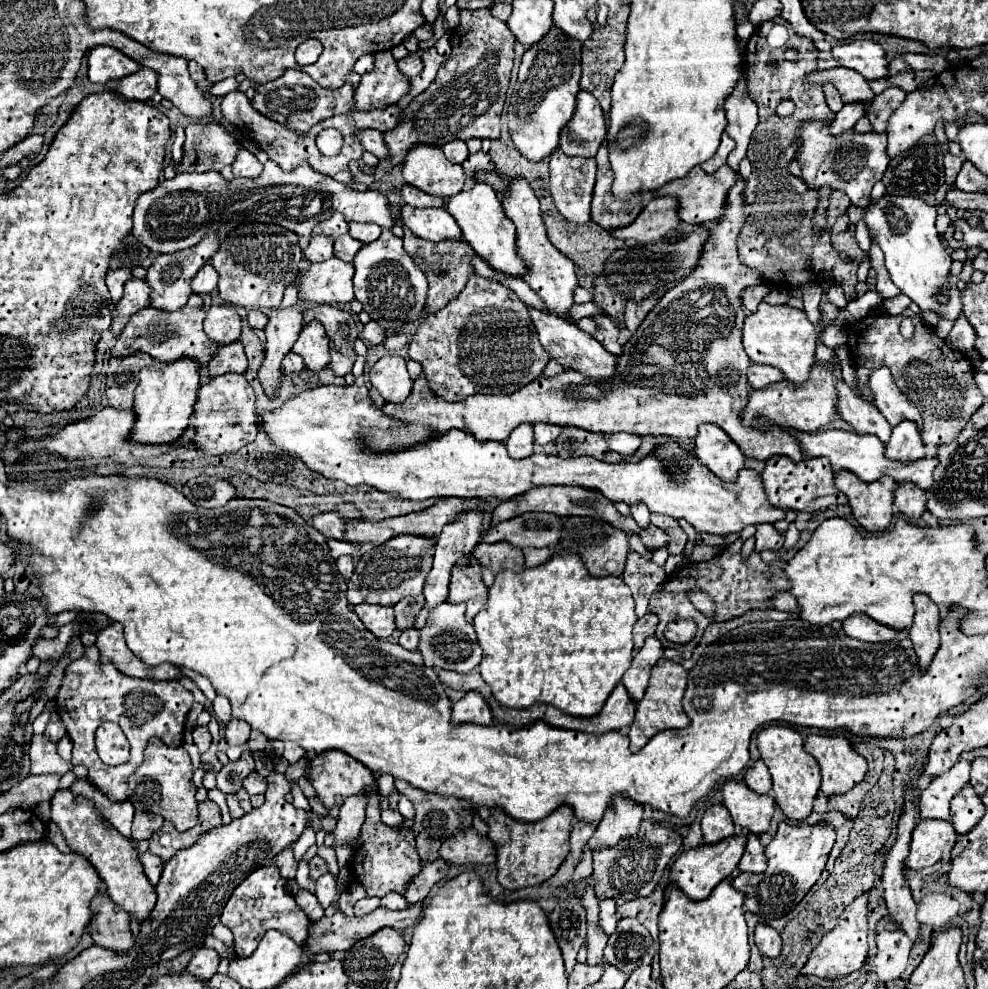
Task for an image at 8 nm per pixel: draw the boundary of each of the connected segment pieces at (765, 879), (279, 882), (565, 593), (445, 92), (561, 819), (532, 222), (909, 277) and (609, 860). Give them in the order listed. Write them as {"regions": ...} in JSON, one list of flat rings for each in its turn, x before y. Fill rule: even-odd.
{"regions":[[[779,823,777,835,765,847,769,865,765,873,741,873,733,879,733,887,745,893,745,909,767,919,777,919,795,909,825,869,829,851,835,845,835,827,829,823,789,825]],[[267,865,267,867,259,867,257,871,253,871,233,891,231,899,227,901,227,905,223,909,221,923,225,927,229,927,233,937,235,937,237,957,249,957,257,949,265,931,269,931,269,929,275,929,275,931,281,931,281,933,289,935,295,943,305,943,309,917,299,909,293,895,289,895,285,891,285,883,287,883,287,879,279,873,279,867,277,865]],[[559,551,559,553,553,553,551,559,543,565,537,565,533,569,523,569,523,571,499,571,495,575,495,581,493,585,489,587,489,599,485,603,485,607,475,615,473,619,473,625,475,625,475,631,477,631,477,637,479,637,479,645,483,649,483,661,479,665,479,671,481,671,481,677,485,679,485,683,491,687,493,691,493,697,501,703,501,705,507,705,507,707,513,707,513,709,527,709,531,707,535,701,541,701,541,703,547,703,547,705,553,705,569,715,575,715,575,717,593,717,601,711,601,707,605,705,607,697,611,695,611,691,617,687,617,683,621,681,621,677,625,675,625,671,629,669,629,663,631,663,631,653,633,653,633,639,631,639,631,629,637,621,637,615,635,615,635,603,633,603,633,597,631,597,631,591,629,587,623,583,621,577,591,577,589,571,585,569,585,563,581,561,579,555,575,555,573,551]],[[461,9,461,23,451,29,449,41,453,49,451,57,439,67,435,81,407,105,401,123,385,133,391,161,381,161,379,167,373,169,375,179,381,179,395,165,401,165,407,151,417,145,441,147,455,139,467,141,473,137,499,139,499,119,513,67,515,35,503,21,493,17,489,9]],[[571,805,557,807,551,815,535,823,515,821,513,817,505,815,501,807,491,809,489,825,489,839,497,845,497,881,505,889,525,889,531,885,539,885,555,875,559,865,565,861,569,853,569,831,573,823,573,809]],[[511,179,509,181,509,189,503,197,503,207,505,207,507,217,517,227,517,253,521,255,521,259,529,267,525,281,545,301,549,311,567,319,567,311,573,305,573,289,577,287,575,265,567,255,563,255,549,241,547,231,545,231,545,223,541,217,541,209,539,209,539,199,533,195,533,189,529,187,529,183,525,183,525,179]],[[885,195,881,201,871,201,865,213,867,229,885,253,885,267,891,275,891,281,901,289,903,295,917,303,921,311,933,311,941,319,955,321,961,315,961,291,956,284,947,281,953,259,939,241,935,217,937,207,905,195],[937,295,945,296,947,302,937,301]],[[643,821,635,835,623,839,615,847,597,847,593,851,593,881,597,899,631,901,639,897,649,897,657,889,663,871,667,869,667,865,679,849,681,835,653,821]]]}

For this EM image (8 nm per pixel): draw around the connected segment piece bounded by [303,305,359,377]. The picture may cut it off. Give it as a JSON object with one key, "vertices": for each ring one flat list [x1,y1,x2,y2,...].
{"vertices":[[313,305,305,309,303,317,307,321,319,321,329,337,331,347,331,371,339,377,345,377,351,373,351,367,355,363,355,351,353,343,359,339,359,327,355,317,349,311,343,311,333,305]]}

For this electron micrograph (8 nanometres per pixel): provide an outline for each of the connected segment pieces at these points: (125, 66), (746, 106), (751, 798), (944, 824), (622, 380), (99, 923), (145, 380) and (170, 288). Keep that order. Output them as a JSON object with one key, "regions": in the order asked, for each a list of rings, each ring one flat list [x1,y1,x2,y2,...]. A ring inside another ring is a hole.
{"regions":[[[95,47,89,53,89,81,107,83,137,73,141,65,113,47]],[[743,79,737,83,733,95,729,95,729,99,725,101,725,117,727,117,725,133,729,133,731,139,737,143,735,149,731,151,731,155,727,157,727,165,735,173,739,173,739,163,745,157,751,133,759,123,757,105,749,99]],[[727,781,723,785,723,805,729,809,735,825,755,835,769,829,775,811,775,801,771,795,759,795,743,781]],[[921,819,913,831,911,853,905,859,907,869,931,867,941,859,943,853,951,851,957,843,957,833,949,821]],[[737,177,735,185,729,189,725,197,725,213,719,217,719,221,709,229,709,239,703,245,701,257,697,267,681,279,673,289,669,289,653,307,653,311,645,317,645,321,639,325,635,335,627,341,623,347,623,353,617,357,617,371,611,379,589,379,577,371,565,371,565,375,557,375,557,379,539,377,521,391,513,395,473,395,465,401,449,403,429,389,429,381,425,375,419,375,413,383,413,391,409,399,403,405,387,403,383,411,387,415,393,415,395,419,409,421,411,425,395,431,395,433,375,433,365,439,369,447,375,451,385,449,401,449,411,447,413,443,423,441,431,429,447,431,451,427,461,429,465,433,471,433,477,441,507,441,511,431,519,427,521,423,553,423,553,425,573,425,585,431,599,431,599,433,633,433,633,435,667,435,673,439,681,437,695,437,697,427,703,423,715,423,719,425,739,447,747,457,755,459,769,459,773,455,787,455,793,461,801,461,801,449,799,447,773,447,773,443,763,443,763,433,759,433,755,427,745,427,741,423,741,407,747,403,749,397,749,383,747,383,747,367,751,365,743,343,741,343,741,329,743,329,743,303,741,303,741,291,749,285,761,285,761,273,757,269,745,267,739,261,737,255,737,237,741,233,741,227,745,225,745,181]],[[99,891,91,901,93,919,89,923,91,937,97,945,113,949,113,951,127,951,133,947,133,937,129,929,129,915,113,903,105,891]],[[181,359,177,363,157,363,153,367,145,367,139,375,139,383,135,389,135,425,129,433,129,441,133,443,173,443,177,441,185,429,189,427,189,417,193,415,193,403,199,391,199,367,191,359]],[[211,231,209,235,205,235,201,239,201,243,197,247,185,249,185,251,177,251,171,255,159,255,155,257,153,265,147,269,147,277,145,281,149,283,149,287,153,289,151,293,151,305,163,311,179,311,181,307,185,307,191,291,191,279,197,275,197,271,207,265,211,261,211,257,217,253,219,249,219,231]]]}

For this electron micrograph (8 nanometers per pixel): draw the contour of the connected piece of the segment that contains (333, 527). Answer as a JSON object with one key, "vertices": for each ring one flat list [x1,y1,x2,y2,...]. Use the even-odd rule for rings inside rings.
{"vertices":[[329,511,329,513,319,513,313,517,313,527,317,531,321,531,327,539,343,539,343,531,345,531,345,523,343,519]]}

